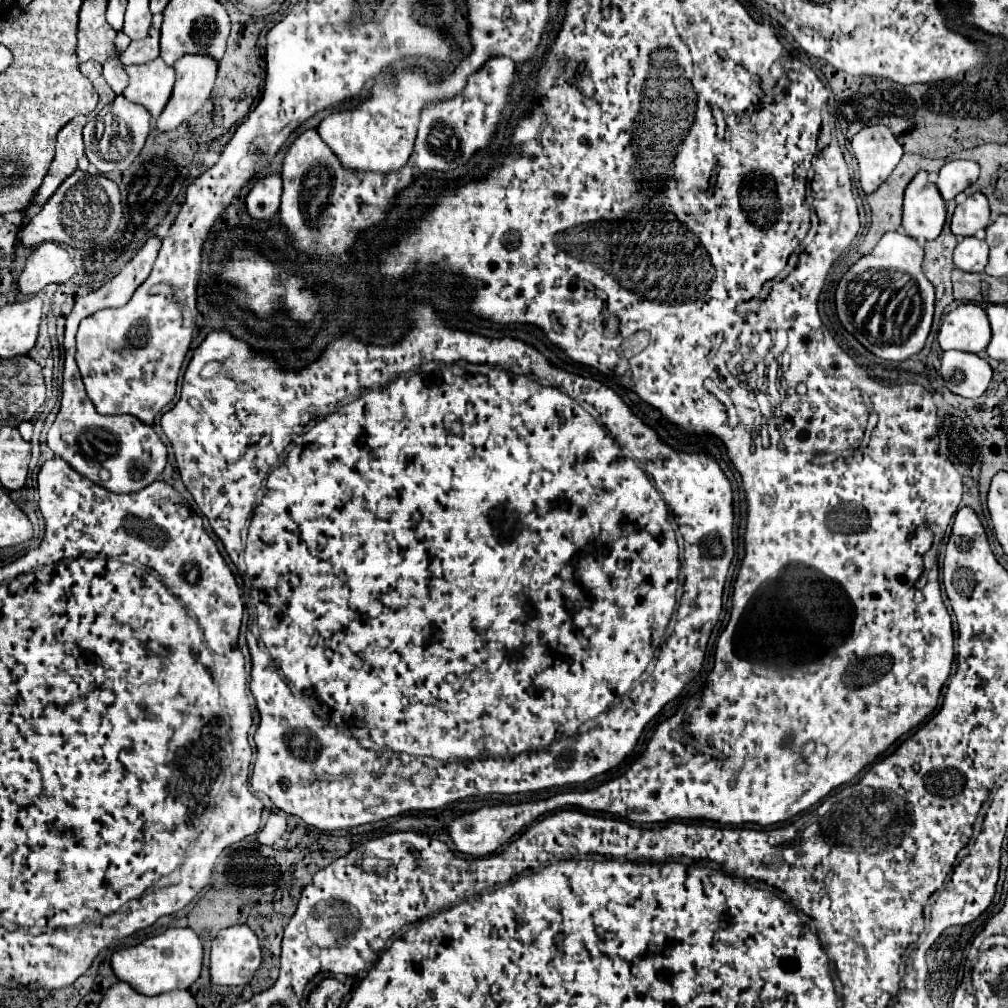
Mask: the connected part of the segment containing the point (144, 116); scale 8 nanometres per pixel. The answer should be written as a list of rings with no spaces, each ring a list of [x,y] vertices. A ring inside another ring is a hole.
[[[119,95],[111,105],[107,105],[97,119],[89,121],[83,131],[85,139],[85,155],[95,165],[101,173],[117,171],[117,169],[127,169],[135,157],[141,153],[145,139],[151,131],[151,115],[145,111],[145,107],[127,101],[123,95]],[[121,141],[121,147],[119,147]]]

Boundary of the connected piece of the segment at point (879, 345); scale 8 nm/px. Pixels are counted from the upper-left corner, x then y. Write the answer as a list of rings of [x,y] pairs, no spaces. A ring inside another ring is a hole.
[[[891,231],[837,283],[835,309],[841,325],[879,359],[899,363],[925,347],[933,323],[935,289],[923,275],[921,263],[923,249],[917,241],[901,231]]]

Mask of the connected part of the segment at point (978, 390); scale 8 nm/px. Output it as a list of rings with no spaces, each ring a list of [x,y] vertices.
[[[945,351],[939,373],[951,393],[967,399],[981,397],[987,391],[993,375],[989,363],[983,357],[967,355],[963,351]]]

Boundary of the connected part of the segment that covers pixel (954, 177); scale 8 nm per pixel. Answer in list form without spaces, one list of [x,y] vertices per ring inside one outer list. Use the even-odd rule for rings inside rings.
[[[947,161],[947,163],[941,167],[941,171],[939,171],[937,189],[939,189],[939,193],[941,193],[941,197],[943,197],[945,201],[951,201],[951,199],[955,199],[957,193],[961,193],[961,191],[965,191],[969,185],[973,185],[973,183],[977,181],[977,177],[979,177],[979,165],[977,165],[975,161]]]

